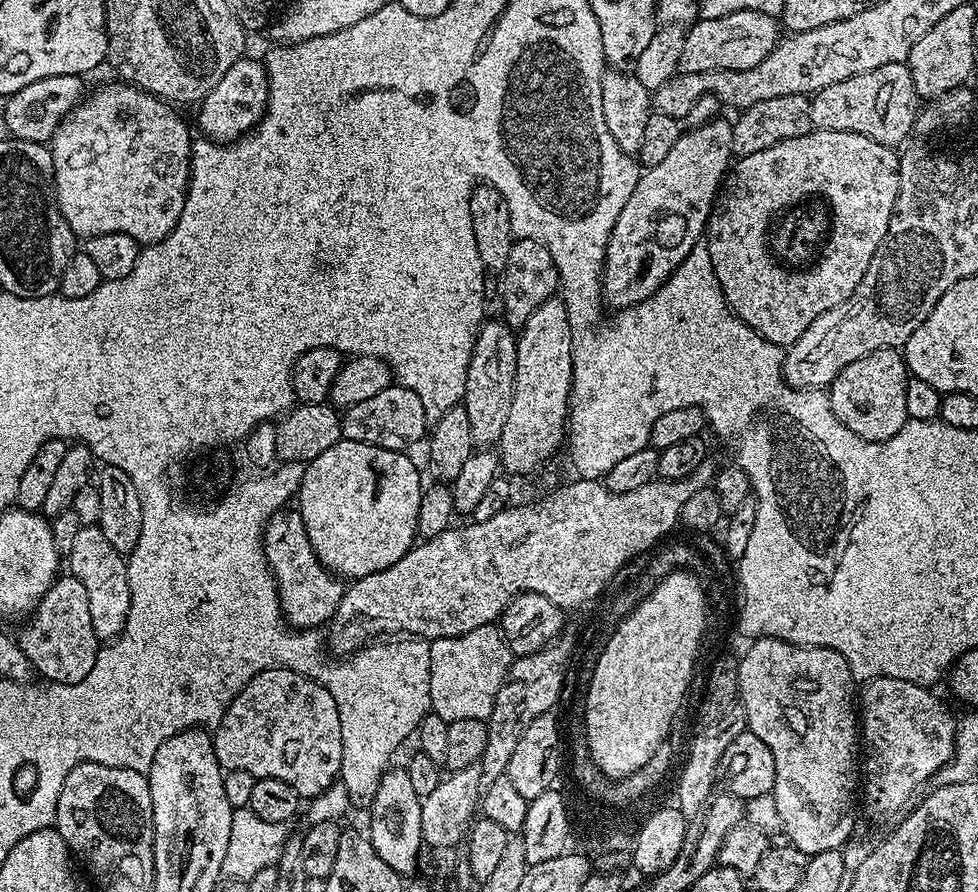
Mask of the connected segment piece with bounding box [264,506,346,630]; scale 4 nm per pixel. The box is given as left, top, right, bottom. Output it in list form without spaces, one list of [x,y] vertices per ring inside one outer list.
[[[295,507],[281,508],[266,522],[264,553],[268,568],[276,579],[276,589],[280,592],[280,611],[284,613],[284,619],[297,630],[316,630],[327,625],[338,610],[346,584],[341,577],[321,566]]]

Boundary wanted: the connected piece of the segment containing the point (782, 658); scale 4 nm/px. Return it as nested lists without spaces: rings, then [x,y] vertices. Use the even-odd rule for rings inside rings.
[[[761,636],[753,639],[752,644],[741,655],[738,660],[736,673],[738,674],[738,693],[739,703],[744,703],[742,707],[742,716],[746,721],[747,731],[754,733],[758,738],[762,738],[762,742],[766,742],[766,746],[770,746],[770,754],[774,754],[774,786],[772,792],[777,797],[796,796],[796,804],[777,803],[778,818],[780,819],[780,827],[787,843],[792,844],[798,850],[802,850],[809,857],[820,854],[823,851],[842,849],[854,836],[852,827],[856,824],[856,808],[858,812],[858,708],[854,703],[854,692],[852,696],[852,687],[854,681],[852,679],[852,671],[846,662],[846,658],[842,658],[842,654],[838,654],[833,648],[804,648],[801,644],[791,644],[785,640],[775,640],[769,636]]]

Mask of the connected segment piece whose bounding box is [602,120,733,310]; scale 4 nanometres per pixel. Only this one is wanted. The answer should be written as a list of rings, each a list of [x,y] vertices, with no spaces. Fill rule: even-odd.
[[[720,120],[717,124],[700,124],[697,128],[681,131],[678,142],[666,154],[658,166],[644,168],[640,180],[634,186],[634,194],[626,206],[622,206],[622,214],[618,214],[618,222],[614,222],[614,230],[608,239],[604,255],[604,275],[602,277],[602,296],[612,310],[633,308],[646,298],[653,296],[665,280],[672,277],[678,265],[683,264],[690,250],[698,243],[706,232],[708,215],[720,185],[724,183],[730,168],[732,154],[732,124]]]

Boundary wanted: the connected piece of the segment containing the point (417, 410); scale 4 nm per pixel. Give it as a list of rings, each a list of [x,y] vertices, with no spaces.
[[[393,386],[381,390],[363,402],[343,409],[340,417],[340,435],[350,442],[366,442],[395,452],[408,452],[416,443],[425,439],[430,428],[430,417],[422,406],[422,398],[406,386]]]

